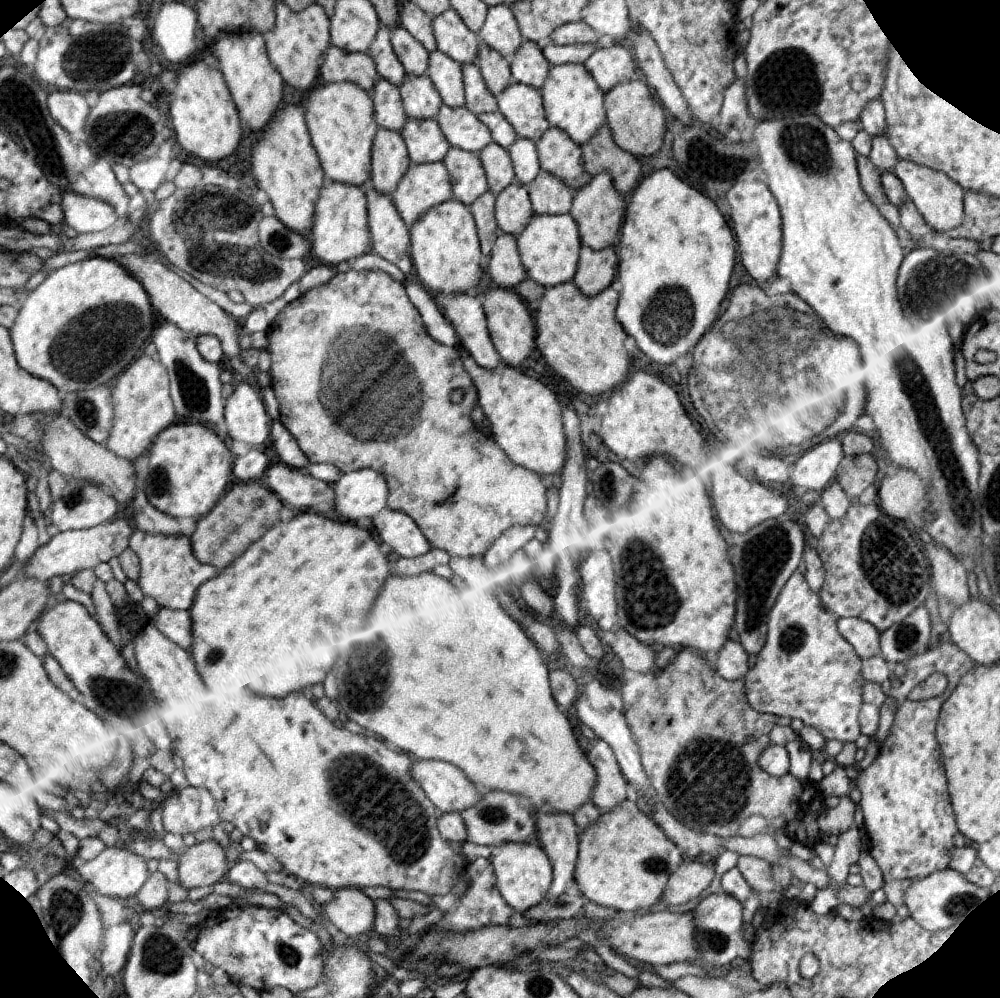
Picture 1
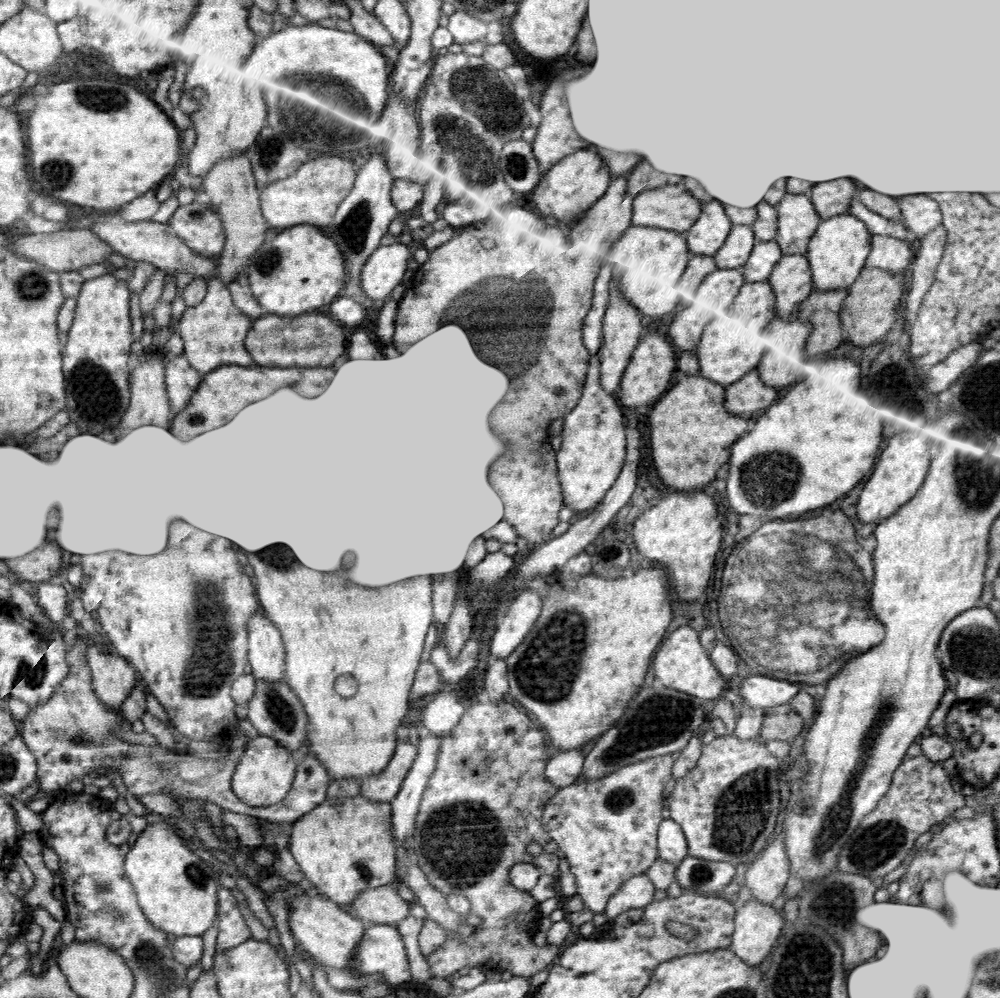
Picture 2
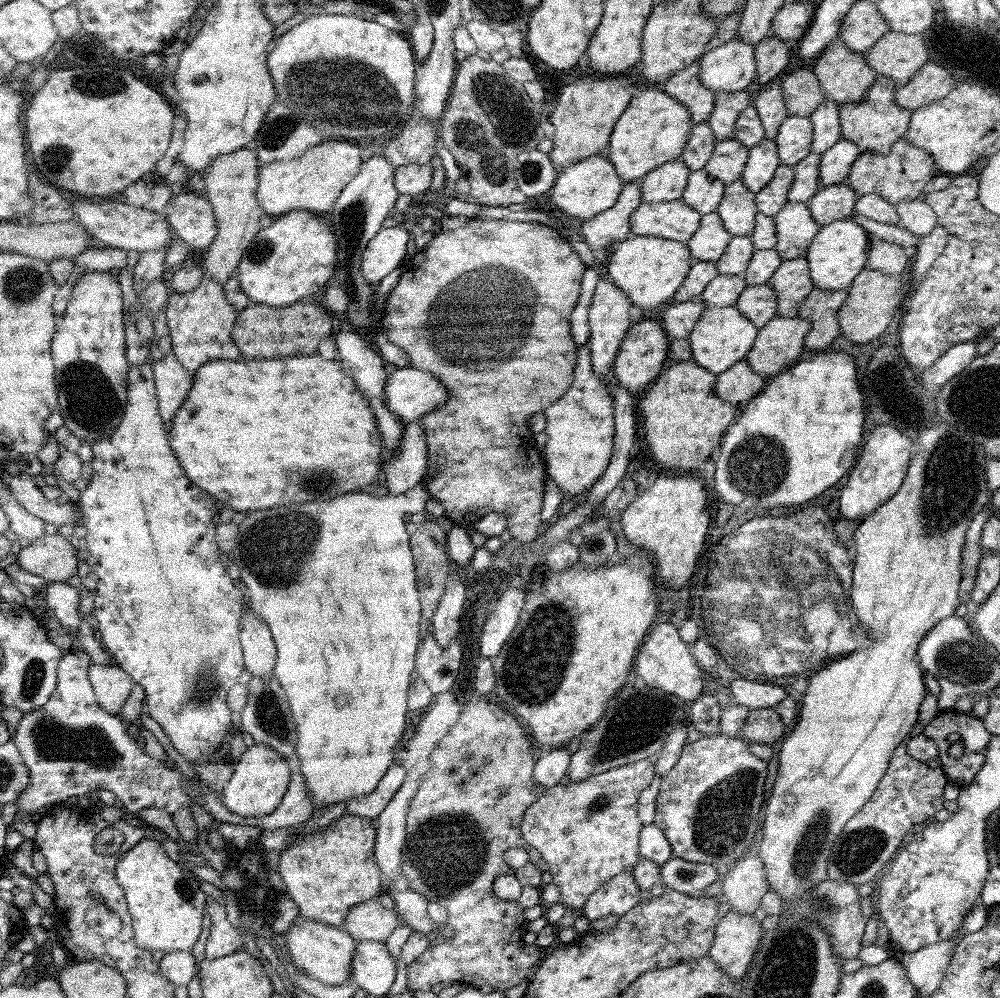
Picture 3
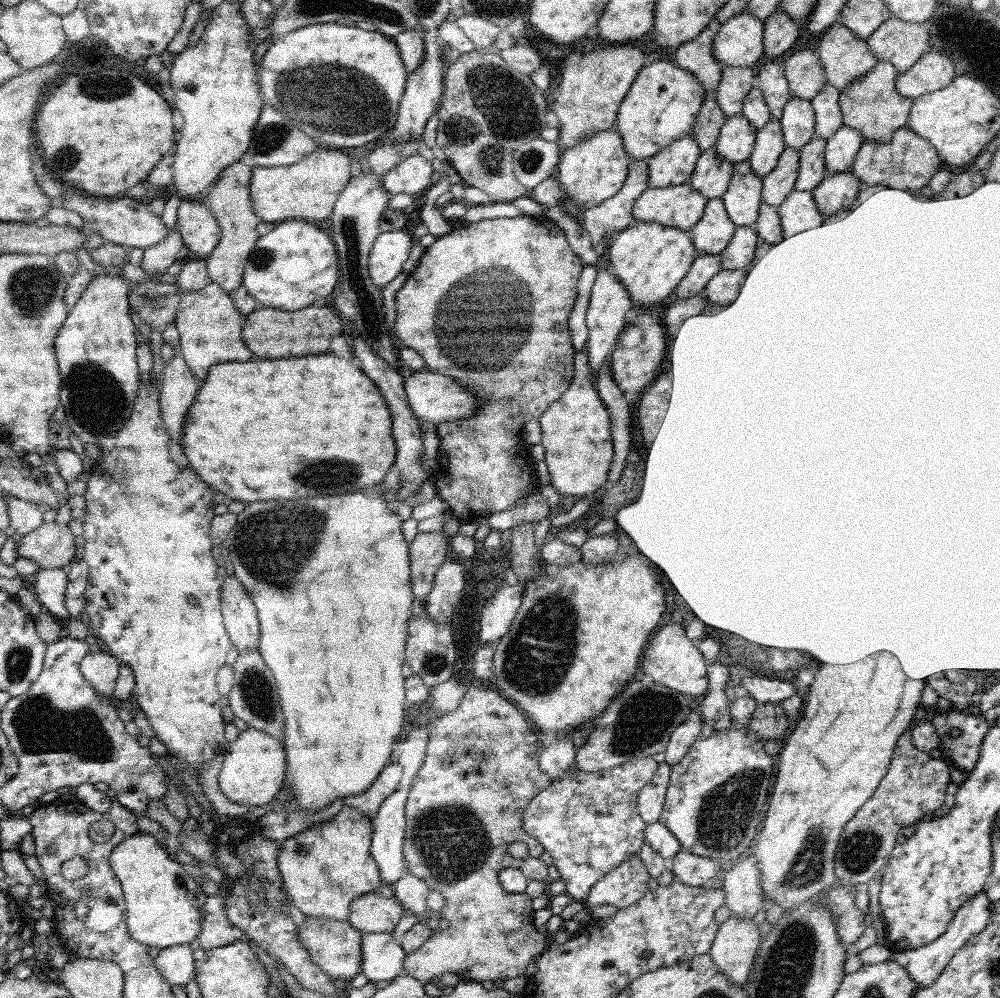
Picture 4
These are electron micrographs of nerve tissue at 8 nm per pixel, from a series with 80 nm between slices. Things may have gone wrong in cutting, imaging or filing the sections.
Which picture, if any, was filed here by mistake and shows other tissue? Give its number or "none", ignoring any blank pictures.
none

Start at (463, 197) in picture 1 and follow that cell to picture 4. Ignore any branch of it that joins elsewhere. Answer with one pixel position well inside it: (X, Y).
(712, 235)

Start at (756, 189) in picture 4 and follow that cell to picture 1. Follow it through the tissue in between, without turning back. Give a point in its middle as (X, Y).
(465, 130)

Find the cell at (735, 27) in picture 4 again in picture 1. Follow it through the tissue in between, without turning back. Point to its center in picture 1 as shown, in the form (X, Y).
(354, 24)

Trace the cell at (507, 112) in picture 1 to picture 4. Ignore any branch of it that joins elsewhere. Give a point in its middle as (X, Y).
(802, 220)

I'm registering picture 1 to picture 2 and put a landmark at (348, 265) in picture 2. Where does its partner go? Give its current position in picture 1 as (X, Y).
(217, 434)

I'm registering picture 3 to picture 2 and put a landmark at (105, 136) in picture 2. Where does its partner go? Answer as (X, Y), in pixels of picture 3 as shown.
(99, 123)

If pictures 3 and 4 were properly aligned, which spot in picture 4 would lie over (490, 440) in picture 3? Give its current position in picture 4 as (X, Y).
(494, 447)

